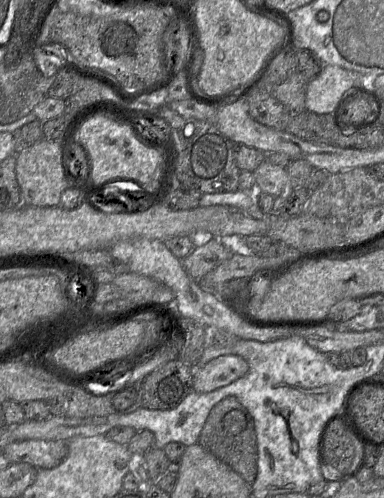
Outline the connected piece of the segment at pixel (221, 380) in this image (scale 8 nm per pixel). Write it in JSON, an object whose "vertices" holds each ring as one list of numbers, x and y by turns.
{"vertices":[[239,355,217,357,195,371,193,391,208,393,227,386,248,372,248,363]]}

